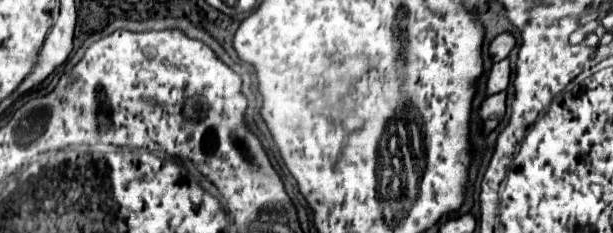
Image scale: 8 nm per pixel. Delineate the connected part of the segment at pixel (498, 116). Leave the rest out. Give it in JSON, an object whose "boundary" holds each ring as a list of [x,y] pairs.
{"boundary":[[[506,92],[488,96],[482,106],[480,106],[480,122],[482,122],[482,132],[490,132],[498,126],[498,122],[504,118],[506,114]]]}

